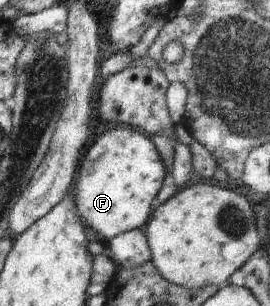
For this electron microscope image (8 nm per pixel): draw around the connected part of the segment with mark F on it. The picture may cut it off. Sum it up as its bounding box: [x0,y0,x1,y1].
[72,125,166,242]

